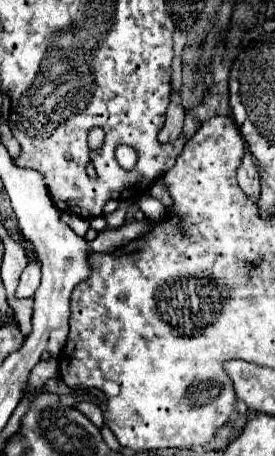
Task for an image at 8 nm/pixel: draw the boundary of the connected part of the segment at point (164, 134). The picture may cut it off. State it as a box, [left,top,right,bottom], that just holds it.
[160,92,186,144]

